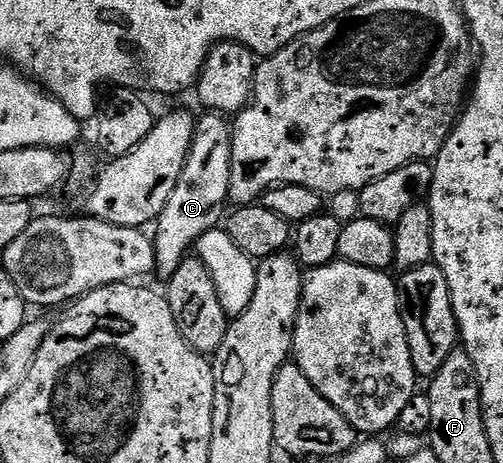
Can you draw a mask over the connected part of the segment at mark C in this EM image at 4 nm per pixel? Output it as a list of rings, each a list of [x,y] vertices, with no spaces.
[[[206,112],[202,116],[196,121],[194,140],[191,142],[182,174],[166,202],[166,207],[154,223],[155,271],[166,280],[178,270],[178,265],[184,262],[197,239],[221,223],[224,214],[221,208],[229,199],[232,128],[223,115]]]

